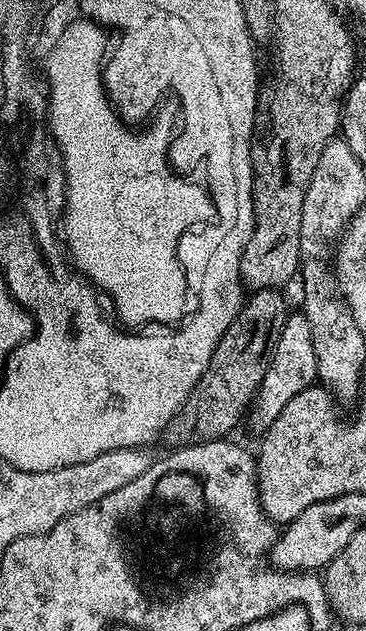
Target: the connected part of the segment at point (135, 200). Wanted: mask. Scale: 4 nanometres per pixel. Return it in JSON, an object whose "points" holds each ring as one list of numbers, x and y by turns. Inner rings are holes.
{"points":[[77,24,66,35,65,42,56,43,51,48,51,61,47,64,49,135,61,157,61,171,65,181,63,228,61,224,65,248,69,253,70,263,100,293,108,292,111,295,111,300,115,303,114,315,119,315,124,320,124,325,178,325,188,315,187,276,183,273,186,272,184,265,178,262,178,240,196,226,206,225,215,216,215,201,204,185,198,182,190,184,191,180,186,175,176,172,163,153,163,148,168,146,168,133,171,130,169,121,174,120,172,114,156,124,154,136,148,134,137,137,119,119,118,112,107,97,103,68,99,61,100,48,103,48,103,37,96,28,89,24]]}

